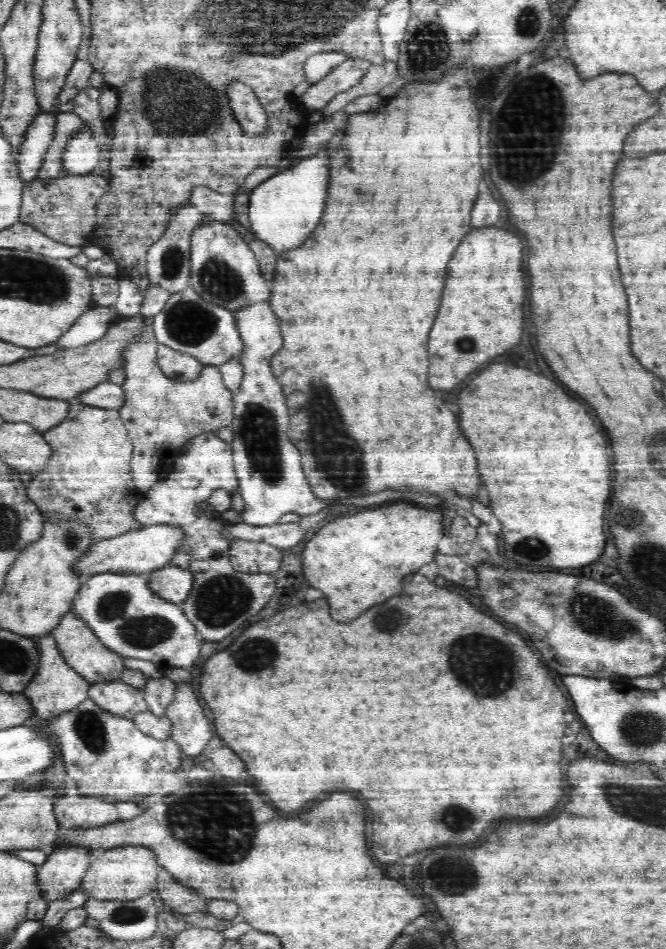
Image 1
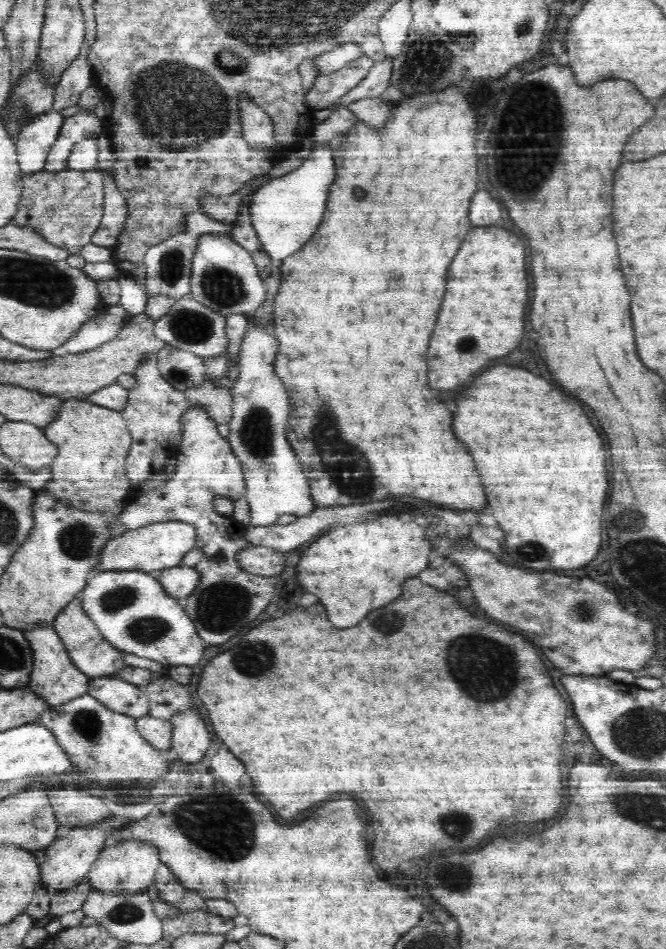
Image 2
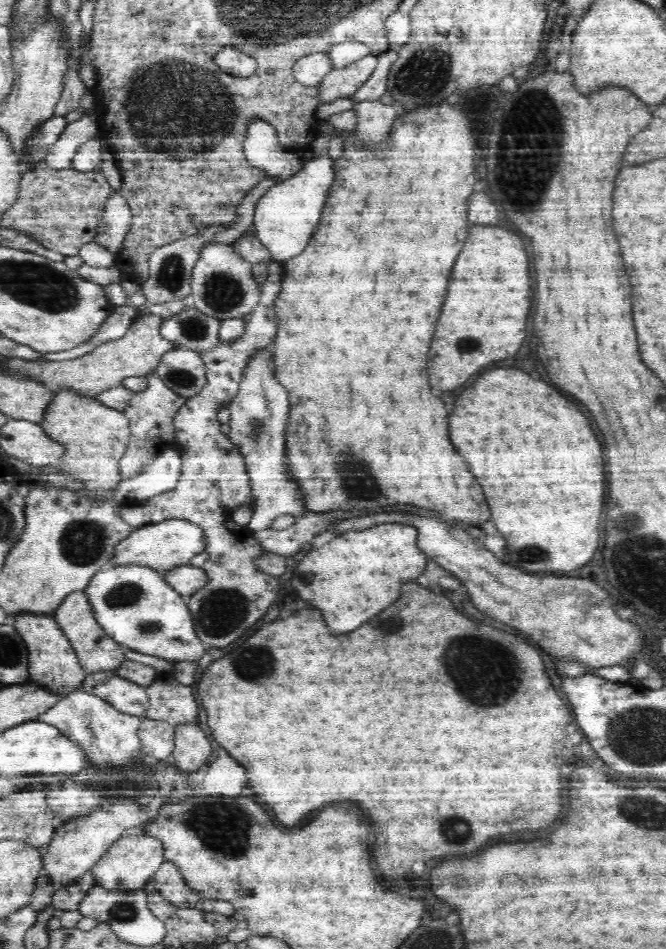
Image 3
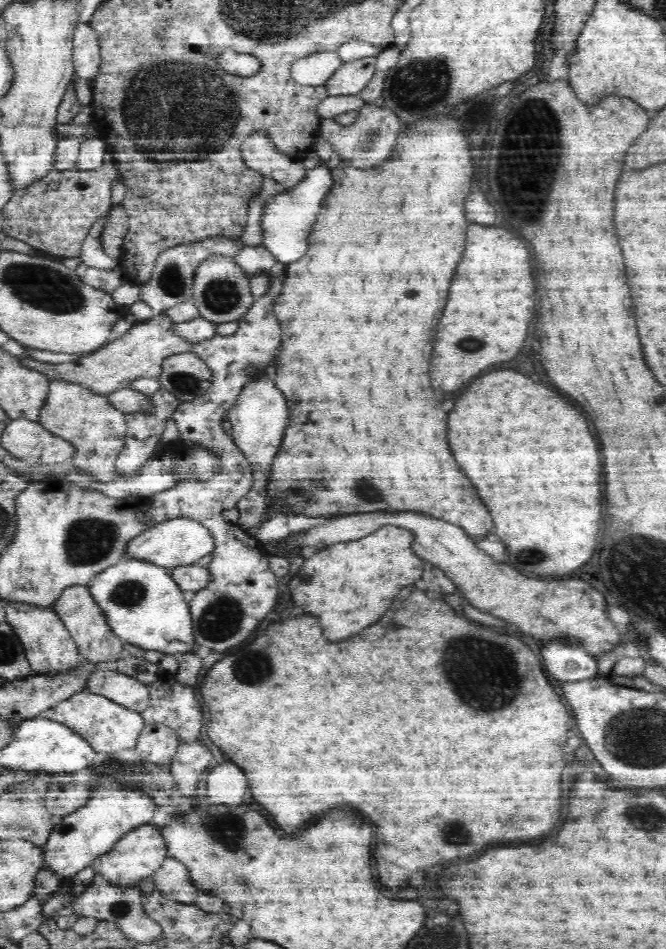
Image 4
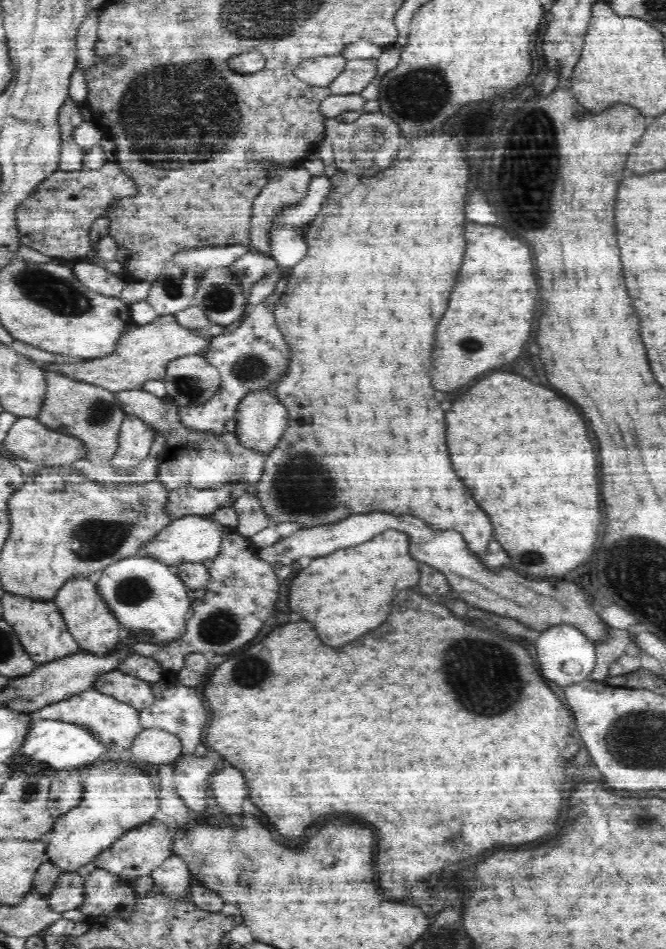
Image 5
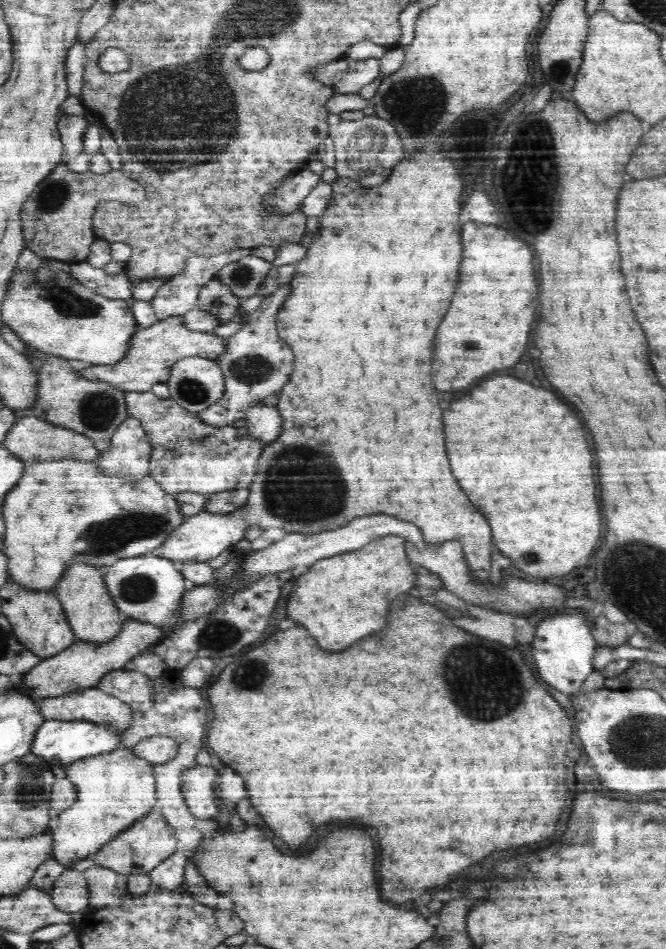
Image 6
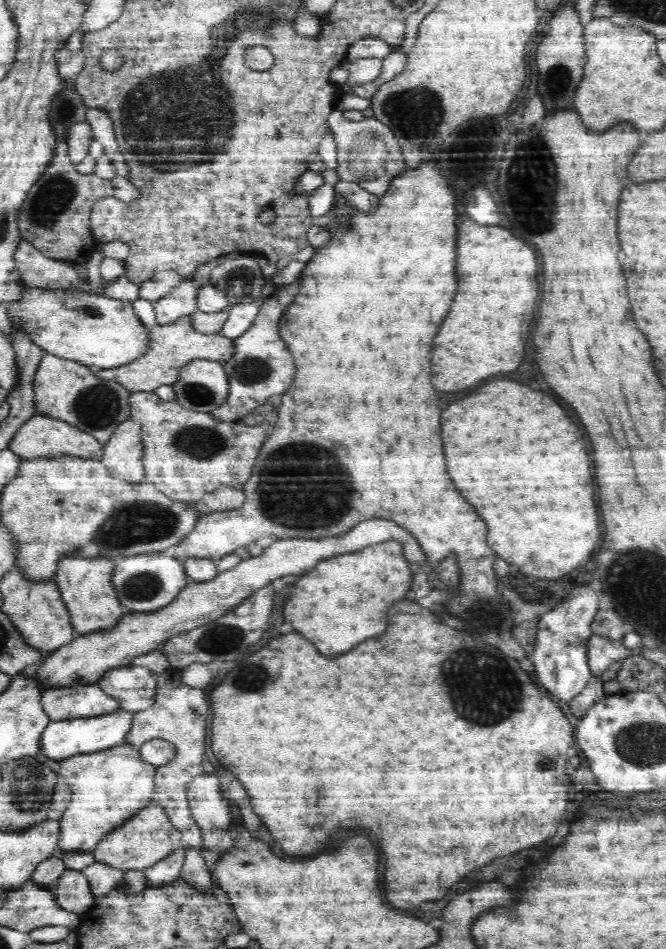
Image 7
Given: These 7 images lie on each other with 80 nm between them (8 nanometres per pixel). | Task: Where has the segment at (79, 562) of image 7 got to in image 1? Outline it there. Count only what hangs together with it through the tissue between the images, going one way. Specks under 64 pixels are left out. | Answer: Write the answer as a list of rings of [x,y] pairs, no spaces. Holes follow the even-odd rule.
[[[71,611],[59,620],[57,627],[50,634],[57,652],[64,659],[65,666],[76,671],[81,678],[88,681],[88,684],[116,682],[119,680],[119,676],[123,675],[126,669],[124,664],[125,658],[104,646],[104,643],[101,643],[94,636],[92,630],[89,630],[88,626],[85,626],[80,618],[71,614]]]

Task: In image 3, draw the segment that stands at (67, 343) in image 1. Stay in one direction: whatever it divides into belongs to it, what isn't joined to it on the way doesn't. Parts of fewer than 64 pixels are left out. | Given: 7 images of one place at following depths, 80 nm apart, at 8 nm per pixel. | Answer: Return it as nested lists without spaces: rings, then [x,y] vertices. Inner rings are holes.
[[[132,305],[115,306],[114,312],[102,322],[102,326],[98,328],[98,332],[84,342],[82,346],[70,348],[64,352],[41,352],[40,359],[50,361],[72,360],[78,356],[84,356],[92,352],[98,345],[119,339],[128,332],[129,325],[140,316],[140,312],[134,309]]]

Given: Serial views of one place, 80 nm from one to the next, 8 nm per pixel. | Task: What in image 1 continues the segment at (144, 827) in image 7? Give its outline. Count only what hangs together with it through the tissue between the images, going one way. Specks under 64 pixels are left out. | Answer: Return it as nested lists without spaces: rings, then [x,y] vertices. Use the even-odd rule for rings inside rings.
[[[140,846],[116,847],[110,850],[98,850],[90,856],[90,868],[80,884],[88,898],[100,900],[134,900],[148,895],[157,886],[159,864],[152,849]]]

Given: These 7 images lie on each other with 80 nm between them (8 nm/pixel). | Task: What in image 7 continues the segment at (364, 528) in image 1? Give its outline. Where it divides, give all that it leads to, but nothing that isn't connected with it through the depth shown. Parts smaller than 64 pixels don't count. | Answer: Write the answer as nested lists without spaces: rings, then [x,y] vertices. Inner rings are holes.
[[[394,540],[374,544],[356,554],[324,560],[296,582],[284,604],[284,620],[292,624],[294,630],[300,628],[324,656],[348,652],[356,644],[384,632],[390,606],[402,598],[412,584],[409,563],[402,554],[402,544]]]

